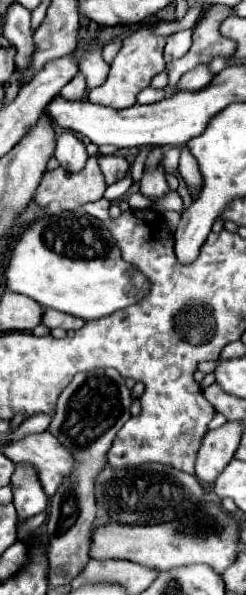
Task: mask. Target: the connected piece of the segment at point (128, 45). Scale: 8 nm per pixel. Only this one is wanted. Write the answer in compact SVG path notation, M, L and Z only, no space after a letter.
M150 25L140 27L138 31L134 31L132 35L128 35L122 41L120 51L118 51L118 55L114 57L114 61L110 65L110 73L108 73L106 83L102 87L92 89L88 93L88 99L92 103L100 103L100 105L114 107L114 109L126 109L126 107L134 105L136 103L136 95L150 85L150 79L154 75L158 75L160 71L164 71L162 51L164 51L166 39L168 37L164 37L164 35L156 35L154 27L150 27Z

